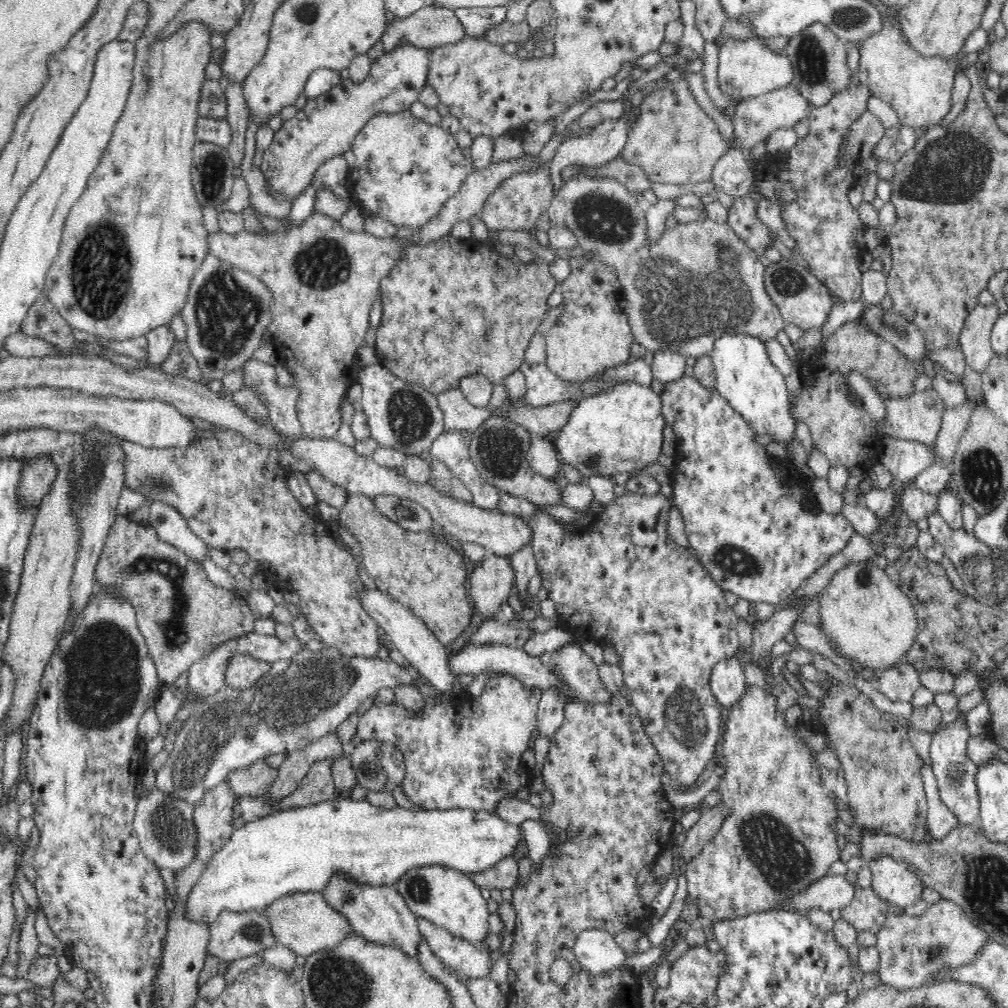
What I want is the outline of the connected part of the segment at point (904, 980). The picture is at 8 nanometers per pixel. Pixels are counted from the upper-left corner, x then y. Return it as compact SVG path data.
M942 898L917 917L905 915L901 911L888 914L876 935L875 947L879 953L877 974L882 983L898 990L927 984L931 982L932 976L944 969L960 968L976 960L980 956L980 948L989 938L984 928L968 919L964 909Z

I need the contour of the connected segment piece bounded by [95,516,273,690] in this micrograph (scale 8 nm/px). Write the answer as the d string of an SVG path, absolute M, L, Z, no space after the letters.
M120 516L118 526L112 524L110 527L106 546L103 546L102 556L99 556L95 566L95 578L98 578L100 586L118 586L136 608L139 631L147 644L148 655L157 668L163 690L173 687L178 677L212 649L217 649L229 640L238 640L248 633L256 632L257 620L273 619L271 615L261 616L252 612L247 601L234 590L212 583L202 567L202 560L194 560L183 550L160 540L151 526L142 528L135 522L128 522L128 518Z

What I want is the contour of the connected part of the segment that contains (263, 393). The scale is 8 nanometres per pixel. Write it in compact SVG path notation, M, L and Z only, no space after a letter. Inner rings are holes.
M252 357L241 367L242 384L252 391L266 405L273 427L287 438L303 436L300 421L296 415L298 390L282 386L278 382L275 366Z

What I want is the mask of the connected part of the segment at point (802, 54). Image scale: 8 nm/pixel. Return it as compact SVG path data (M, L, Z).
M822 23L808 25L799 35L789 39L784 52L792 65L791 84L808 99L814 109L828 104L837 92L852 85L850 68L846 65L849 47L831 28Z

